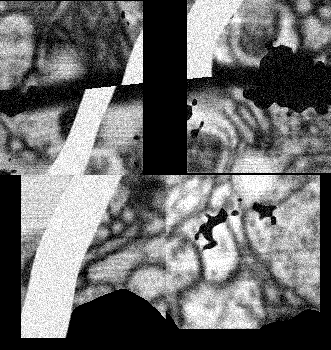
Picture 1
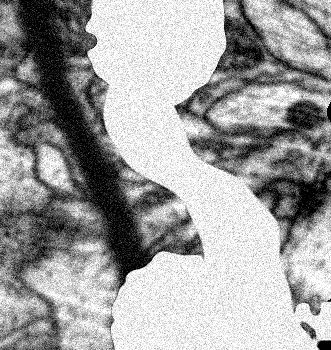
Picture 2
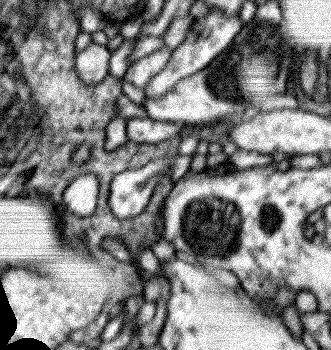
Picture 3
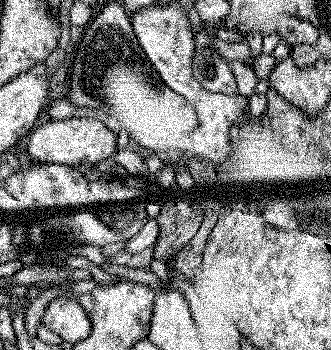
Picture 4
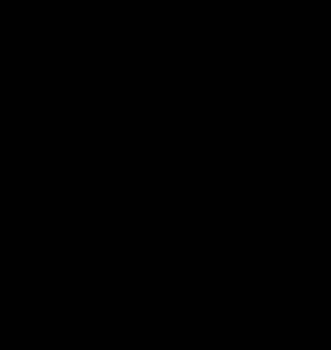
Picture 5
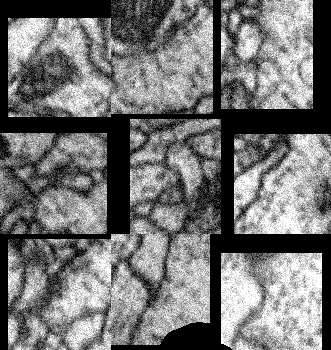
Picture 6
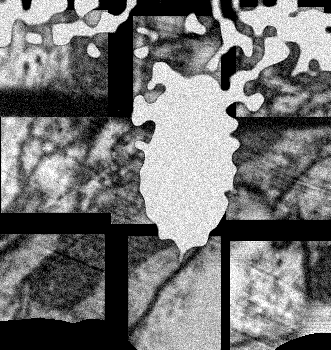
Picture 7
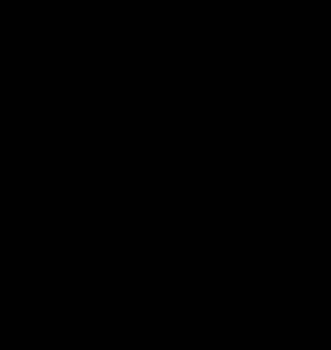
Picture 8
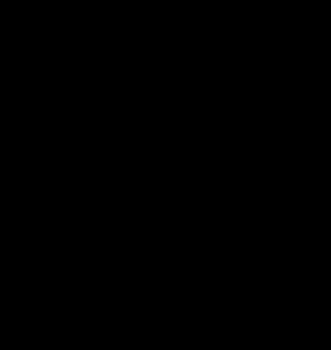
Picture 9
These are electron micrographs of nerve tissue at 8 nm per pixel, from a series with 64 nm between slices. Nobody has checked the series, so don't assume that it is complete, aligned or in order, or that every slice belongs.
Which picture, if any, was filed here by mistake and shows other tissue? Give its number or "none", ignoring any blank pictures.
7

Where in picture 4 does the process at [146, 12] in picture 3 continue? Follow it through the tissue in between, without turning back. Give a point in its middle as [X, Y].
[210, 8]

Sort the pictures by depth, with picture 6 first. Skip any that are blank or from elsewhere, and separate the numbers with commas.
6, 2, 1, 4, 3

